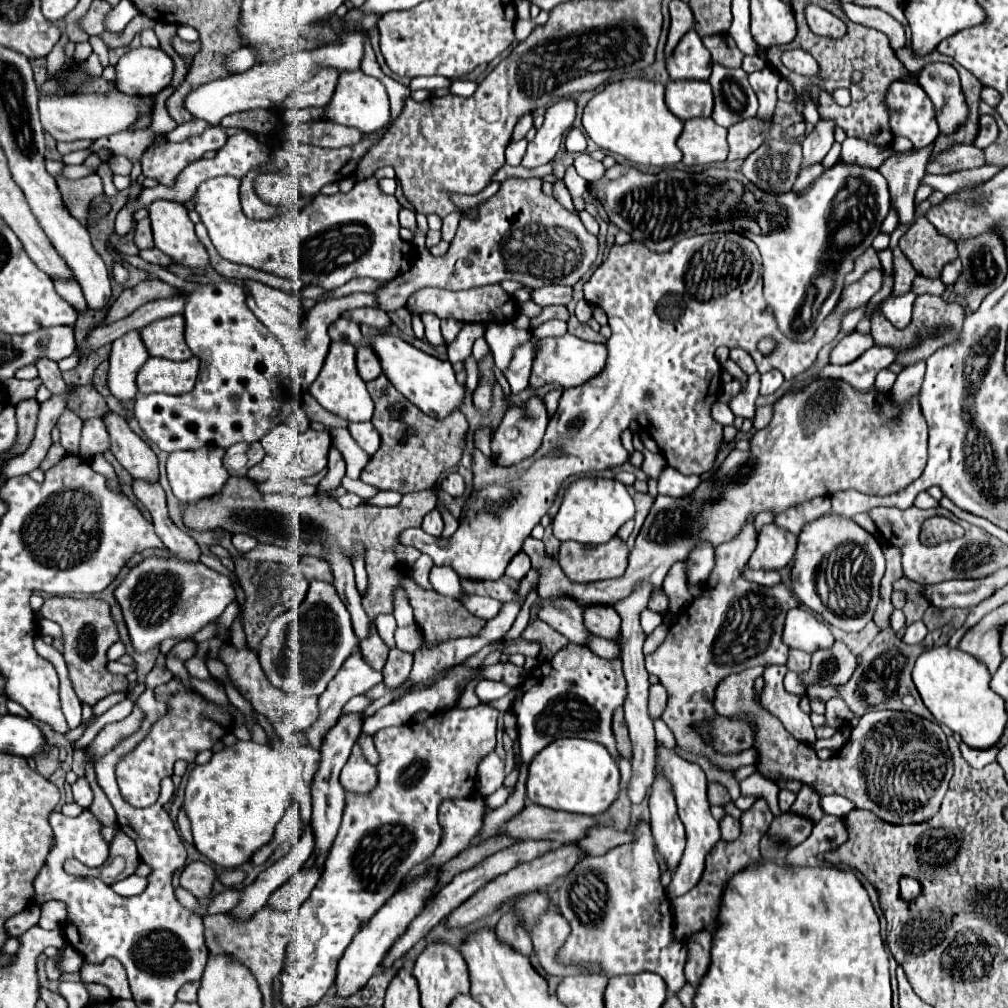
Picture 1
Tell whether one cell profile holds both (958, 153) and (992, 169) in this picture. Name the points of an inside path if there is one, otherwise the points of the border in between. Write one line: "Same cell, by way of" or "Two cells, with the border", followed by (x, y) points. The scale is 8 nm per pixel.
Two cells, with the border (926, 175), (949, 175), (952, 173), (957, 173), (958, 171), (973, 168), (982, 168), (986, 165)

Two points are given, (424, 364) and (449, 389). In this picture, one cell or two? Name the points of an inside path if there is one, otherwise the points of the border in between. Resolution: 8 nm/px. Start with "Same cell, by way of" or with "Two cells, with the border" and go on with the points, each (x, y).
Same cell, by way of (445, 392)

